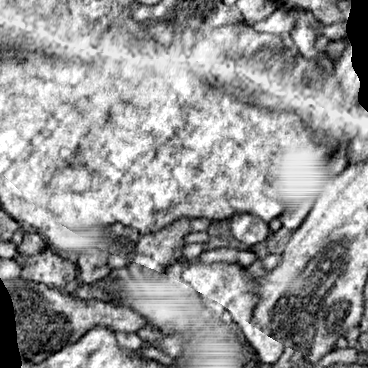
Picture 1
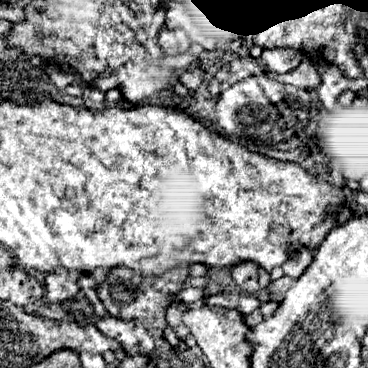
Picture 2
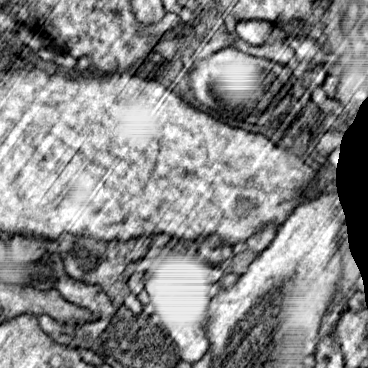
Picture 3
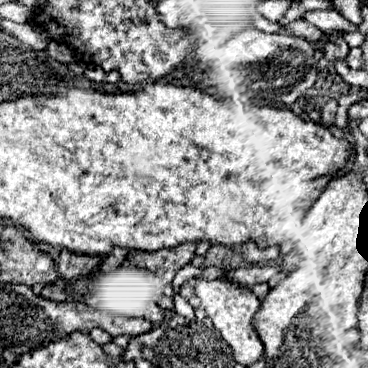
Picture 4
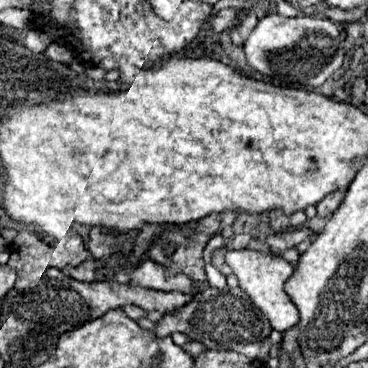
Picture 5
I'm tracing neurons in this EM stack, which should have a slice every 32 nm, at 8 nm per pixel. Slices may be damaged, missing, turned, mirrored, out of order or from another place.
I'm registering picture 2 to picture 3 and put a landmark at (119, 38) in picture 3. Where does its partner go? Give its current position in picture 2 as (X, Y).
(146, 71)

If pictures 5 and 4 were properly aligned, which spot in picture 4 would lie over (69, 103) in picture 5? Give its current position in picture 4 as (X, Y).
(64, 102)

